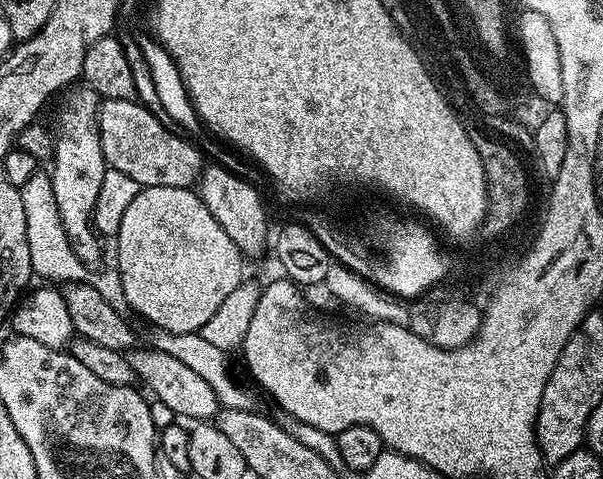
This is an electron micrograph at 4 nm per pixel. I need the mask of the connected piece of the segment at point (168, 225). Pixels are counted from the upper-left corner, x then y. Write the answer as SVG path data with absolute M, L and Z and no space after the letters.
M175 186L142 188L140 194L135 198L135 202L131 202L131 206L127 206L127 211L123 214L123 222L119 222L115 243L117 243L115 267L118 274L121 275L123 294L127 294L130 309L134 313L138 312L142 316L140 318L142 321L151 323L156 328L167 330L171 334L200 332L203 322L207 322L207 318L211 318L211 314L215 314L215 310L219 310L220 304L230 296L231 290L235 290L246 279L244 264L246 261L243 259L243 253L239 250L239 246L235 246L235 242L231 242L227 230L223 230L223 226L219 226L219 222L215 222L215 214L211 214L211 210L207 210L207 206L193 188L176 188Z

